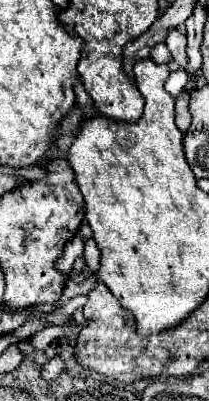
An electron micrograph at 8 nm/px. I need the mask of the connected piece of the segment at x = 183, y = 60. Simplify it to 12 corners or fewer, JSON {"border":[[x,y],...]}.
{"border":[[177,29],[167,33],[165,43],[173,59],[185,69],[187,39]]}

